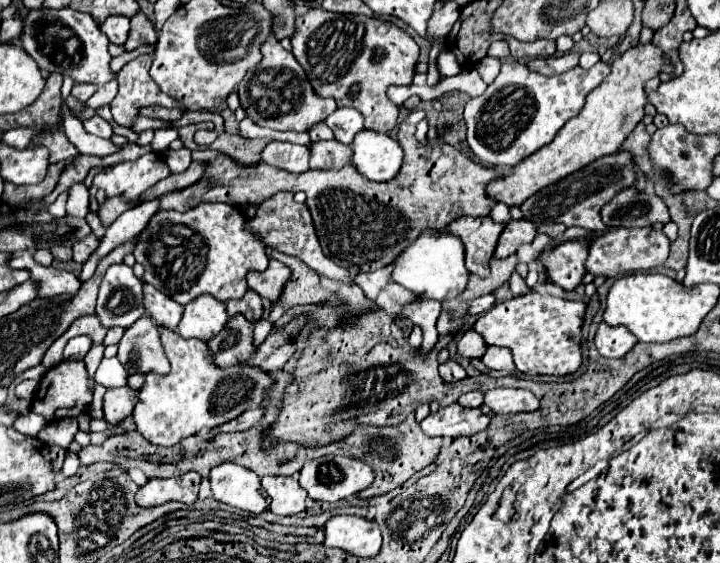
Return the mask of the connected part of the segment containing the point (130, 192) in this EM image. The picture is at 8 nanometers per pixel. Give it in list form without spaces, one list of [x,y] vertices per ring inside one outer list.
[[[145,154],[135,162],[121,162],[105,172],[99,172],[93,178],[95,188],[105,188],[107,198],[111,196],[125,196],[129,200],[137,200],[147,188],[155,182],[167,178],[171,172],[165,160],[159,154]]]

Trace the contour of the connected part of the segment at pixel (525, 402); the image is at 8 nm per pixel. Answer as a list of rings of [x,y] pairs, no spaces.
[[[495,388],[485,392],[485,404],[495,414],[517,414],[539,410],[539,400],[533,392],[513,388]]]

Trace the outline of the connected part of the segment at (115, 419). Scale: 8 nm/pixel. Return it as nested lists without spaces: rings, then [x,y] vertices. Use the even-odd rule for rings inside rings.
[[[129,386],[106,391],[103,398],[103,412],[111,426],[119,426],[127,416],[131,416],[137,402],[137,394],[139,392],[131,390]]]

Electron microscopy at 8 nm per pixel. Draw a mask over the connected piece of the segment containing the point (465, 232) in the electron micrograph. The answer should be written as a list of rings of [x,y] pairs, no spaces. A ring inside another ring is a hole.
[[[489,216],[457,218],[445,228],[445,232],[461,238],[465,246],[465,266],[471,274],[477,274],[481,278],[489,274],[489,260],[495,252],[501,230],[503,226],[491,222]]]

